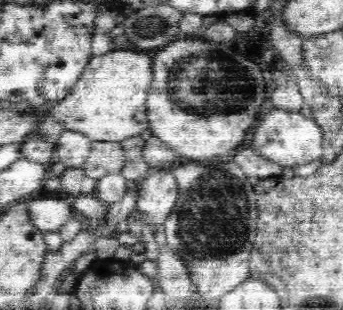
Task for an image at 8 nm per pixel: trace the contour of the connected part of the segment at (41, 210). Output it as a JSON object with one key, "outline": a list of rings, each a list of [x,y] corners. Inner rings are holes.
{"outline":[[[44,191],[30,198],[29,213],[36,229],[40,229],[44,234],[58,233],[70,220],[82,219],[73,208],[70,197]]]}

